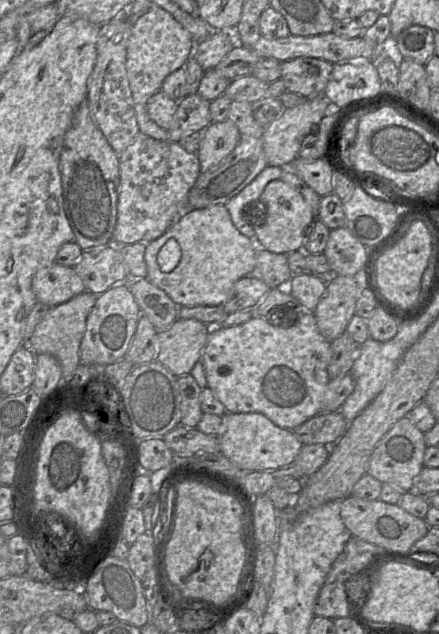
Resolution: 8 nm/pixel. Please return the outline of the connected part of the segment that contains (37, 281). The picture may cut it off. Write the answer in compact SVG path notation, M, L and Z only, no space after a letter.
M53 263L36 272L32 279L32 290L38 302L54 307L86 289L72 267Z

